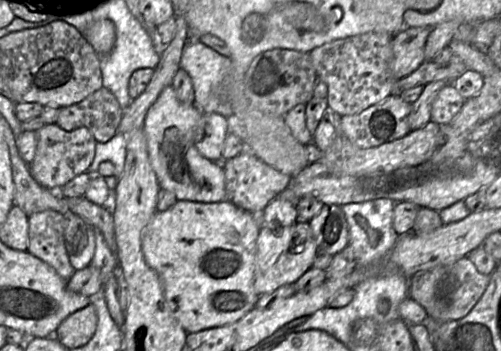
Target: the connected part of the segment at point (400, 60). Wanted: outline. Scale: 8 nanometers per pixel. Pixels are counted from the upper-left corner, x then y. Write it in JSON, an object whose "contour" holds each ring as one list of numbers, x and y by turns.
{"contour":[[429,26,406,28,393,37,390,70,395,79,410,74,425,61,424,48,433,28]]}

